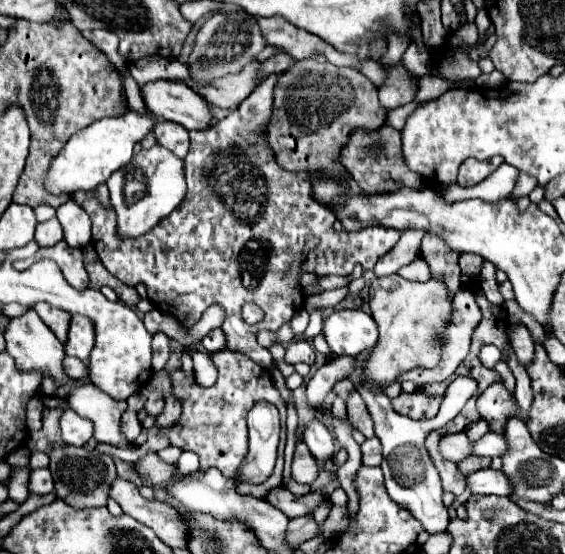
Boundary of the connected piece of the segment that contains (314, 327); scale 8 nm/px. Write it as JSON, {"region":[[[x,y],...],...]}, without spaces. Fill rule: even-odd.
{"region":[[[316,310],[316,312],[312,312],[310,314],[310,324],[308,324],[308,328],[306,328],[306,332],[304,332],[304,336],[306,338],[314,338],[316,334],[320,334],[322,332],[322,314]]]}

